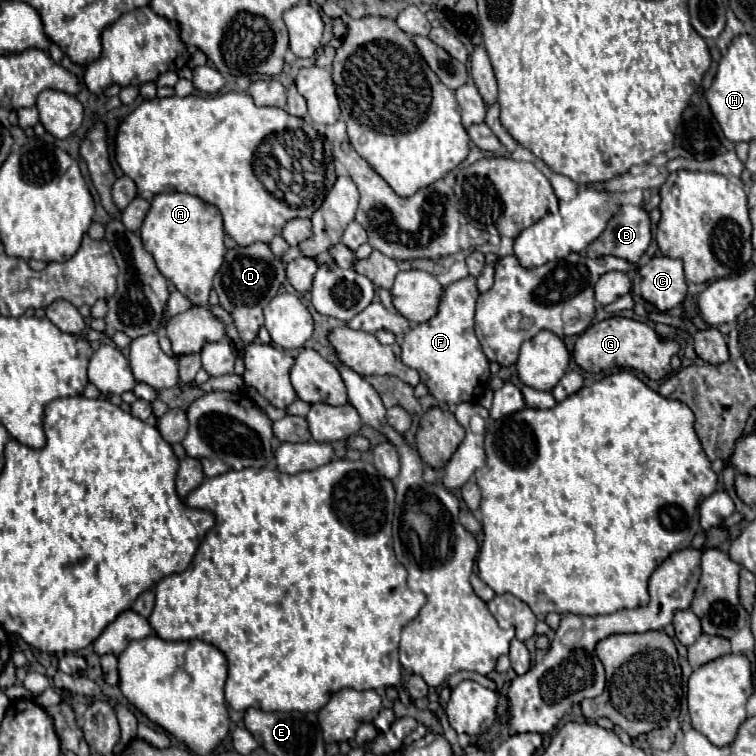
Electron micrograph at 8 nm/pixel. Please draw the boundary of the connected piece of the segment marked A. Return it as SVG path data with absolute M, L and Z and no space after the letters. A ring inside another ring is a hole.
M158 194L154 196L148 214L142 222L140 238L144 250L152 254L162 276L170 280L192 304L208 306L212 278L222 266L226 254L220 210L192 194Z

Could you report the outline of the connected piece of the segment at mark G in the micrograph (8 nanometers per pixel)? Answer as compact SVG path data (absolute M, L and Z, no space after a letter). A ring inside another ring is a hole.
M608 318L592 324L586 332L582 332L574 346L574 360L586 372L604 372L614 368L634 368L644 372L650 380L666 378L670 368L670 358L678 352L678 344L674 340L664 340L650 326L630 318Z

